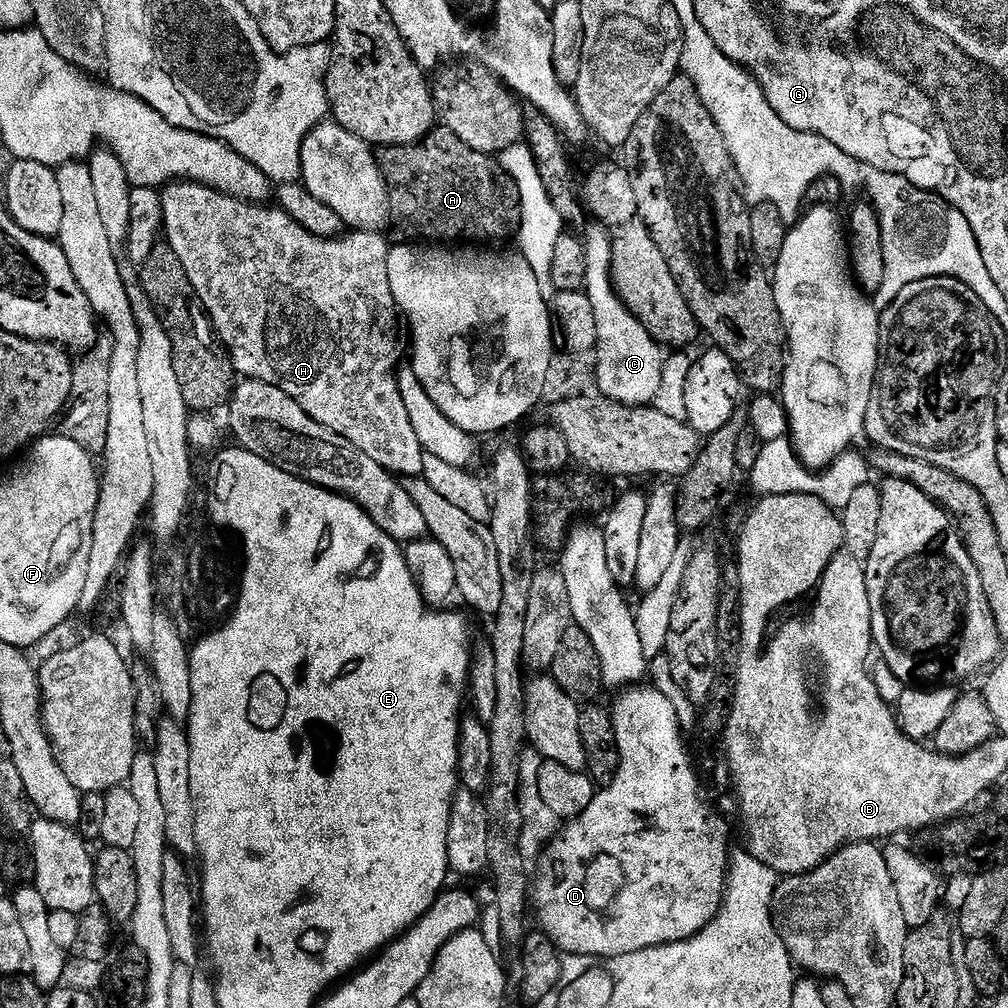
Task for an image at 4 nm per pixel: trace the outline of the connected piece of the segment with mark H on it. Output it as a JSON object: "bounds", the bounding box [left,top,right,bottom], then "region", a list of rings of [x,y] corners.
{"bounds":[160,182,426,478],"region":[[[173,182],[167,185],[160,197],[160,205],[164,215],[163,239],[168,247],[174,250],[174,254],[178,254],[178,262],[182,262],[182,270],[186,270],[188,287],[193,293],[196,291],[201,306],[208,311],[208,316],[212,319],[213,330],[220,335],[221,342],[228,347],[226,356],[233,369],[239,375],[241,372],[241,377],[261,380],[270,386],[278,386],[278,390],[290,394],[290,398],[294,398],[294,402],[298,402],[298,406],[302,406],[302,410],[306,410],[306,414],[310,414],[314,422],[326,426],[334,434],[346,438],[346,442],[358,446],[362,454],[374,458],[378,466],[382,466],[393,476],[397,478],[423,477],[426,453],[418,442],[418,434],[414,434],[414,426],[410,426],[410,414],[406,414],[406,405],[402,402],[402,394],[398,390],[400,378],[396,359],[400,356],[402,320],[398,315],[394,290],[390,290],[390,270],[386,270],[389,241],[384,241],[385,237],[379,232],[359,230],[341,234],[334,240],[318,238],[310,234],[310,230],[298,226],[298,222],[294,222],[294,218],[287,216],[279,206],[268,208],[269,206],[250,204],[247,200],[238,200],[201,184]]]}

